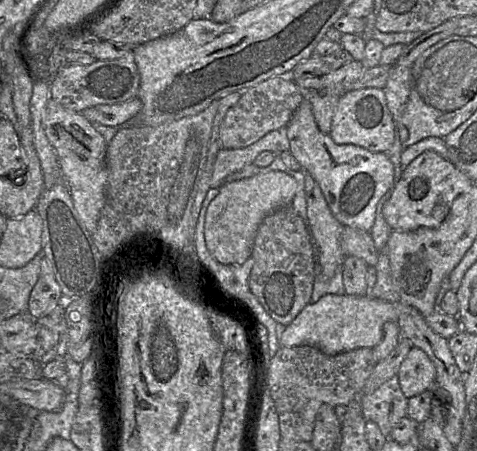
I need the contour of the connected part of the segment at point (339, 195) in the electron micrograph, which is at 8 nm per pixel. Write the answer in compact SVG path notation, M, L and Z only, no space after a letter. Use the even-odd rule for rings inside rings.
M305 98L295 110L289 123L286 125L286 129L289 140L289 151L300 163L302 168L319 184L333 216L343 226L370 231L375 221L378 202L384 196L389 195L396 183L394 165L387 154L371 152L352 144L336 144L329 134L320 131L312 112L310 100Z

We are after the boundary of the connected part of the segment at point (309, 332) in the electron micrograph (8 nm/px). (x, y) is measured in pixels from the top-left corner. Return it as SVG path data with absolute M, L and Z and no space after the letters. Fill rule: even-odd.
M326 294L317 302L309 303L288 324L280 336L281 346L310 345L326 355L337 355L359 347L374 348L382 337L385 322L397 322L397 302L377 298Z

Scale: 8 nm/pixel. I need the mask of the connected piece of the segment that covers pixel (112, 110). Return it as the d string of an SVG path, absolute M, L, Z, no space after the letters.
M132 98L116 104L100 104L83 110L82 115L90 122L120 127L135 118L142 109L142 101Z

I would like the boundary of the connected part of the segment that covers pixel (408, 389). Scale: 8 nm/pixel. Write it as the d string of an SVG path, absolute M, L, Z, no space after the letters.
M412 346L397 373L403 394L410 398L430 389L435 382L436 369L428 355Z

